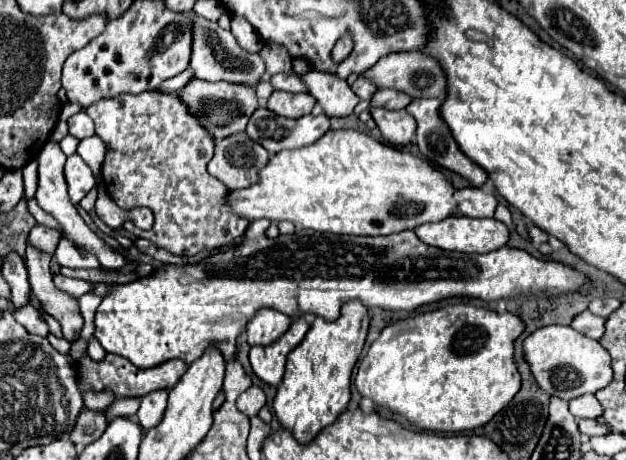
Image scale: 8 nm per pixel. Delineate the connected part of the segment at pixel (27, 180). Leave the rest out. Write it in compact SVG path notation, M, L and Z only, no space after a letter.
M30 160L22 168L22 172L24 172L24 194L26 194L26 198L34 198L36 184L38 184L38 162Z

